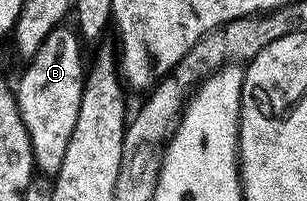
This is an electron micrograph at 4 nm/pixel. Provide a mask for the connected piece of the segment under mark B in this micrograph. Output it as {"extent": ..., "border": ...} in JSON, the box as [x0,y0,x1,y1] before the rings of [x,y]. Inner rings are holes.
{"extent":[16,26,84,177],"border":[[[69,26],[52,29],[52,33],[44,37],[44,45],[36,49],[36,57],[23,66],[26,68],[18,79],[18,87],[16,83],[18,112],[24,121],[24,129],[28,129],[34,166],[46,177],[57,175],[60,165],[64,165],[64,153],[68,153],[68,141],[72,141],[72,129],[76,129],[76,116],[80,114],[84,47],[77,30]]]}

